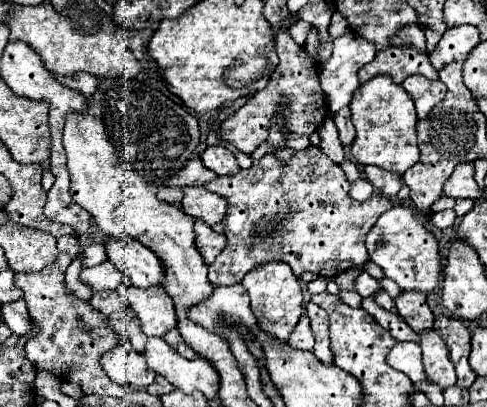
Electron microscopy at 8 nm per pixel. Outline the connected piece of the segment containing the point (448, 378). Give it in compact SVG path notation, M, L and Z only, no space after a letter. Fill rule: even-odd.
M423 330L419 334L419 342L423 346L423 366L427 380L443 390L451 388L455 384L455 368L449 360L443 338L435 330Z

